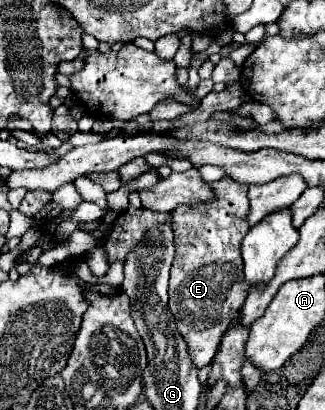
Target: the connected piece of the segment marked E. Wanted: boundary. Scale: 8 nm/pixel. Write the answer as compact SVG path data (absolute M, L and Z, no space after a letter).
M225 177L211 183L211 189L215 189L217 197L209 203L179 205L171 213L177 249L171 265L169 309L197 369L213 361L223 333L239 317L239 309L249 293L241 261L241 239L249 231L247 185Z

